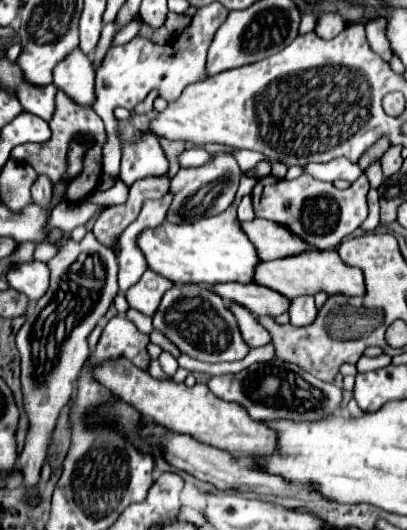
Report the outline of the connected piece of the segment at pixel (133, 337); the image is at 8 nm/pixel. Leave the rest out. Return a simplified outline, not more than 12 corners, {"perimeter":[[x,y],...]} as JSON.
{"perimeter":[[117,314],[89,360],[125,356],[147,370],[149,336]]}

